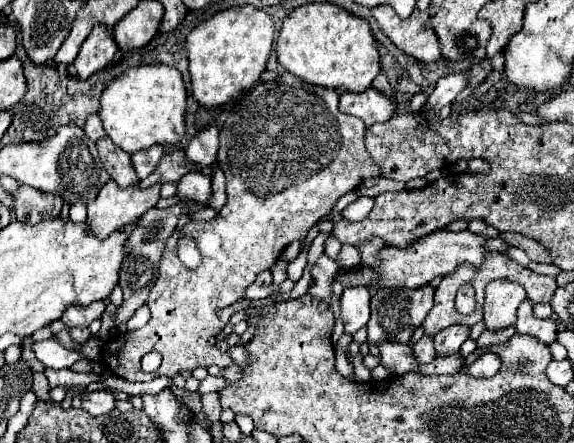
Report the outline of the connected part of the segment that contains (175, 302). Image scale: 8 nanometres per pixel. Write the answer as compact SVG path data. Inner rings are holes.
M282 71L274 81L258 81L256 87L246 91L236 101L232 113L220 129L218 151L218 163L226 175L228 201L214 221L190 221L182 229L176 229L168 239L158 267L158 281L146 301L152 315L150 321L138 331L118 335L116 341L110 341L104 347L104 363L114 375L124 377L126 381L152 381L162 375L172 377L180 371L194 371L210 365L226 367L232 363L226 353L208 345L208 337L218 335L224 329L218 319L218 311L240 301L246 287L254 283L256 275L270 269L286 245L304 239L308 229L324 219L340 197L356 189L364 179L378 177L382 173L364 147L364 121L340 113L338 97L340 95L336 89L312 85L292 73ZM326 141L332 143L328 149ZM180 237L190 237L196 241L202 253L202 263L198 269L188 269L178 259L176 249ZM148 351L158 351L162 355L162 365L156 373L144 373L140 369L140 361Z

